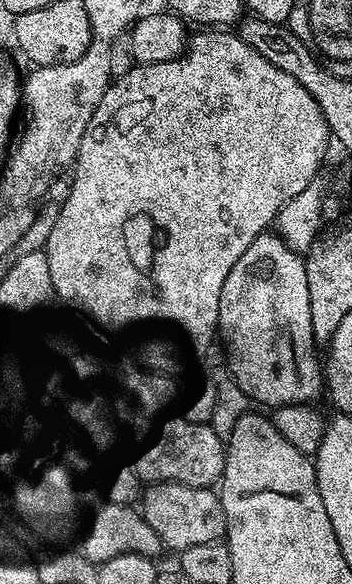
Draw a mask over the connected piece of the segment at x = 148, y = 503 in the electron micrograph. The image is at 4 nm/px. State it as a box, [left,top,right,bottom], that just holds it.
[140,483,226,550]

